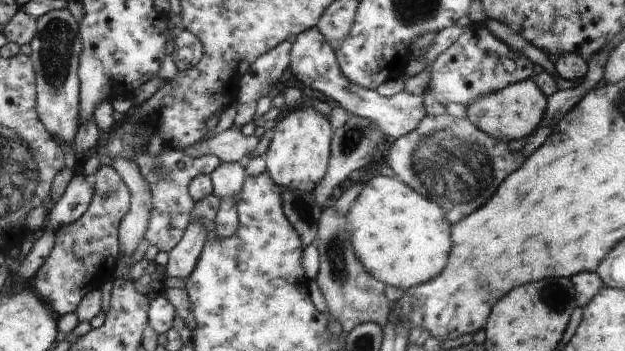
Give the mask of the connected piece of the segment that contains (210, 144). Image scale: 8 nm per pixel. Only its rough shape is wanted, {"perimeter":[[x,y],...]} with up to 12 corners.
{"perimeter":[[232,125],[208,141],[179,150],[193,158],[212,154],[245,167],[257,136]]}

